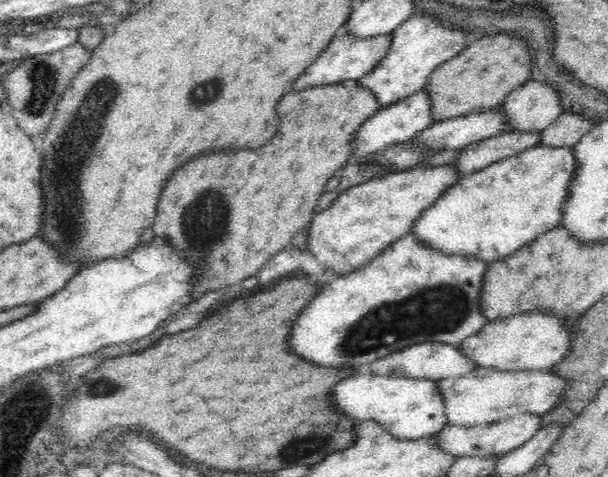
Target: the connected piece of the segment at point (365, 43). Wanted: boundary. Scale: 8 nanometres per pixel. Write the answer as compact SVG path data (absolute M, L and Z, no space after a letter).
M341 34L339 38L333 38L327 48L319 55L319 58L303 71L303 74L297 78L293 90L299 92L299 90L307 90L307 88L315 86L359 80L379 64L379 61L391 46L391 41L391 34L379 34L379 36L369 38L357 38L350 34Z

